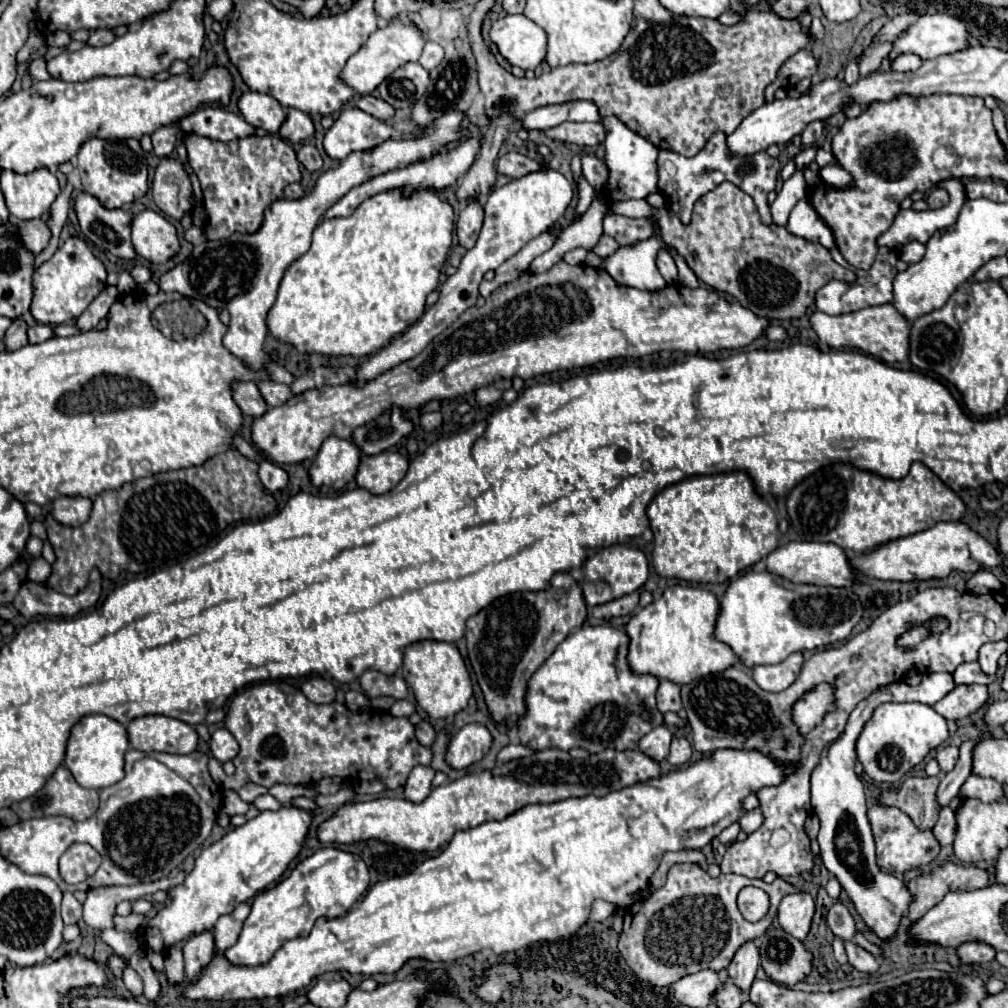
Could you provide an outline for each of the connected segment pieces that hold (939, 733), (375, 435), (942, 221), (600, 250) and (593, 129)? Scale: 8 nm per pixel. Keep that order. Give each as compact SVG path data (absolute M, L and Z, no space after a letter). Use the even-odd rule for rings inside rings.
M921 702L905 704L881 704L875 708L869 722L863 726L857 740L857 758L865 768L865 774L877 782L897 782L911 768L915 768L923 758L947 740L947 722L931 706Z
M393 406L385 410L381 416L377 416L375 420L371 420L369 424L357 428L351 438L363 450L363 454L373 456L389 450L405 436L409 436L413 430L415 424L405 416L405 410Z
M945 180L937 186L945 188L949 192L951 200L947 206L943 206L939 210L925 210L925 212L899 210L891 228L877 238L877 244L887 246L891 250L901 250L901 246L905 246L913 240L925 244L935 232L953 226L963 202L965 202L963 182Z
M603 234L601 236L601 240L593 246L593 250L591 252L595 252L599 258L607 258L607 256L611 256L615 250L619 248L619 244L617 244L617 240L613 240L611 236L607 236L607 234Z
M603 120L599 122L565 122L557 128L547 130L547 136L553 140L561 140L565 144L577 146L599 146L605 142L607 130Z

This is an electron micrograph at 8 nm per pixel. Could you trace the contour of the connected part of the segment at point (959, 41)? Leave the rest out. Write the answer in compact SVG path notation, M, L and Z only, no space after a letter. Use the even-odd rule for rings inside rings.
M925 14L893 40L893 50L887 58L893 62L901 54L917 54L921 60L931 60L963 50L967 36L967 28L961 20L949 14Z

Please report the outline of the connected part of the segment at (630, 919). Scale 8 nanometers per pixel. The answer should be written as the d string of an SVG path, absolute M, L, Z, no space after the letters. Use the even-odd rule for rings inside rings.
M675 864L669 870L663 888L625 910L619 952L629 968L653 986L671 986L679 978L705 968L725 970L741 944L759 938L769 928L781 898L789 892L795 892L795 888L781 878L773 884L739 874L721 874L719 878L711 878L697 864ZM746 885L763 888L771 902L769 912L755 924L747 922L737 908L737 894Z

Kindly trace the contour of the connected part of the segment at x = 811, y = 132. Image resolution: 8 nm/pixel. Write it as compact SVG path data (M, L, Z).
M817 122L817 124L809 124L809 128L805 128L805 132L801 134L803 144L805 144L805 146L813 146L813 144L817 144L817 134L815 134L815 132L819 132L819 138L821 138L821 134L823 134L823 126L825 126L825 124L821 124L821 122Z

